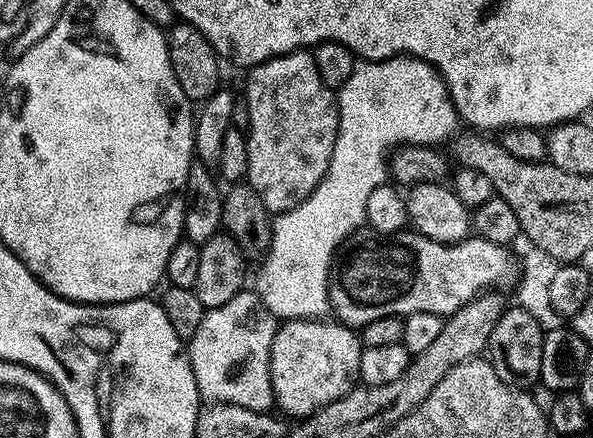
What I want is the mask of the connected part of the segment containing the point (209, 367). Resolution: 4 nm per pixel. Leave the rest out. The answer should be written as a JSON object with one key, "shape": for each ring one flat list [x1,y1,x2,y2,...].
{"shape":[[245,289,230,297,226,305,207,308,202,325,198,325,198,333,194,333,186,347,201,396,219,403,233,403,243,409,267,412,274,403,271,345,277,328,276,316,266,309,252,289]]}

